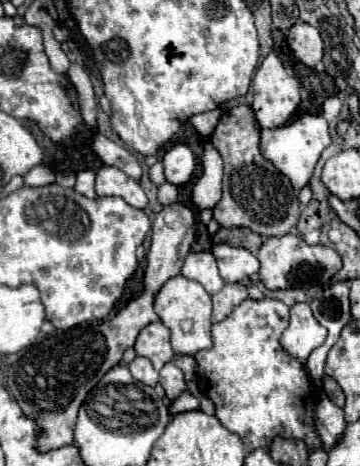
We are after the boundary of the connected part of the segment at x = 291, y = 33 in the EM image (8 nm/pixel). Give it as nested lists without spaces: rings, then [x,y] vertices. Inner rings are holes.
[[[297,21],[287,31],[287,43],[293,49],[295,57],[307,67],[315,67],[323,57],[323,41],[315,27],[305,21]]]

